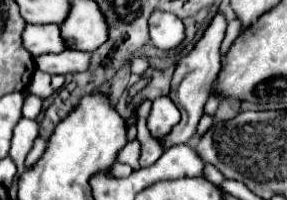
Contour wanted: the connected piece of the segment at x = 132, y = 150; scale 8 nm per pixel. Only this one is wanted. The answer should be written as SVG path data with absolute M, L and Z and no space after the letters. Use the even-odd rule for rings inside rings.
M131 141L131 143L127 143L125 145L125 149L119 153L119 157L117 157L117 161L121 161L121 163L127 163L127 165L131 165L133 170L139 169L139 151L141 151L141 147L139 147L139 141Z

